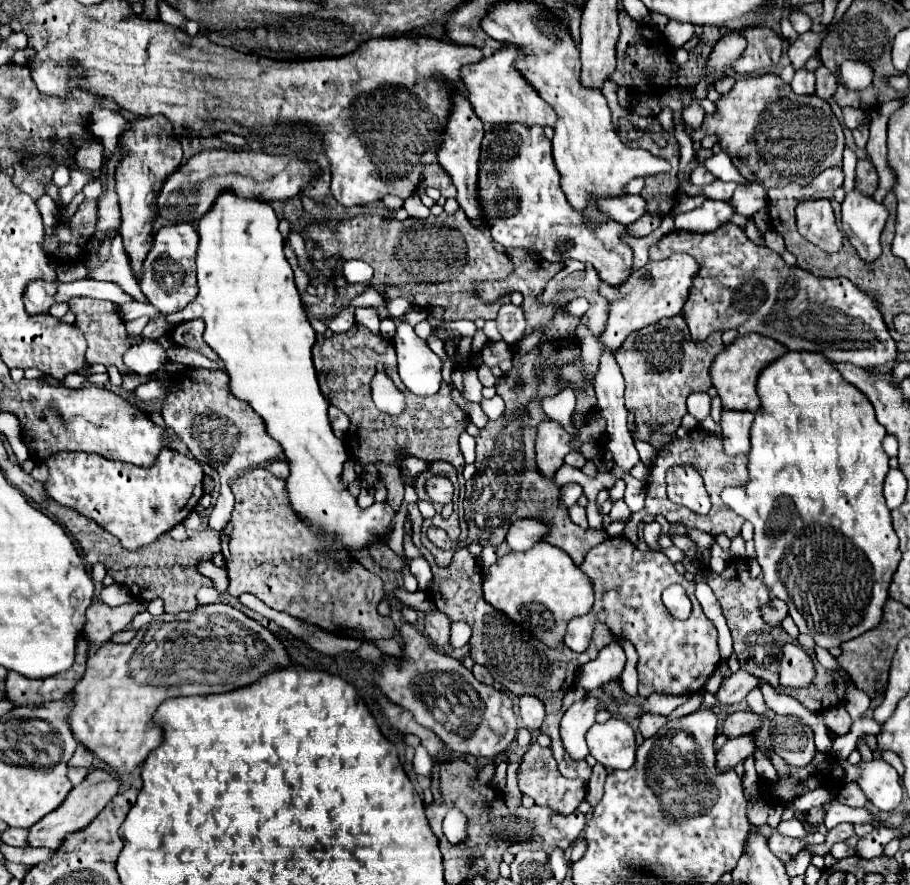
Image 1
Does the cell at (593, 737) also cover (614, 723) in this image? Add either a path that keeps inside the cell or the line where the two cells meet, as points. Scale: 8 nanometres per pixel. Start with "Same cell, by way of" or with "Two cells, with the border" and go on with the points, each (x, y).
Same cell, by way of (603, 733)

